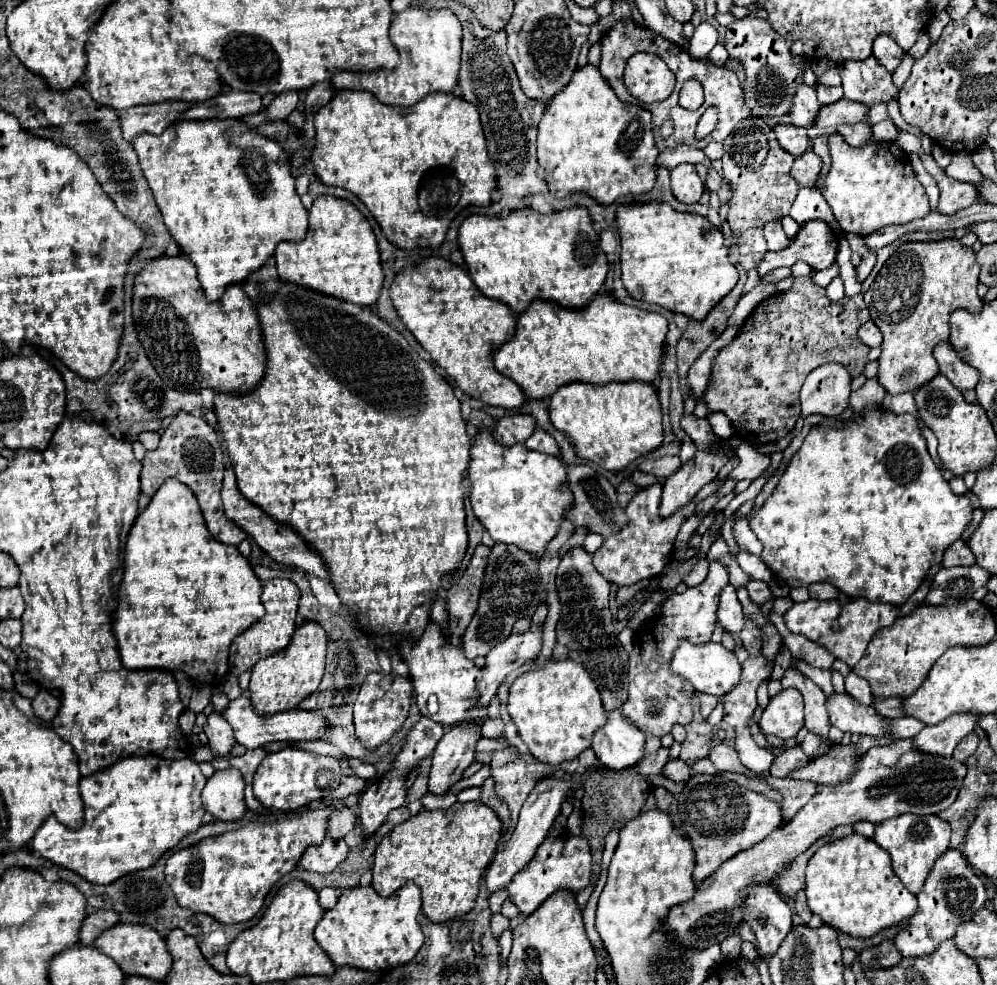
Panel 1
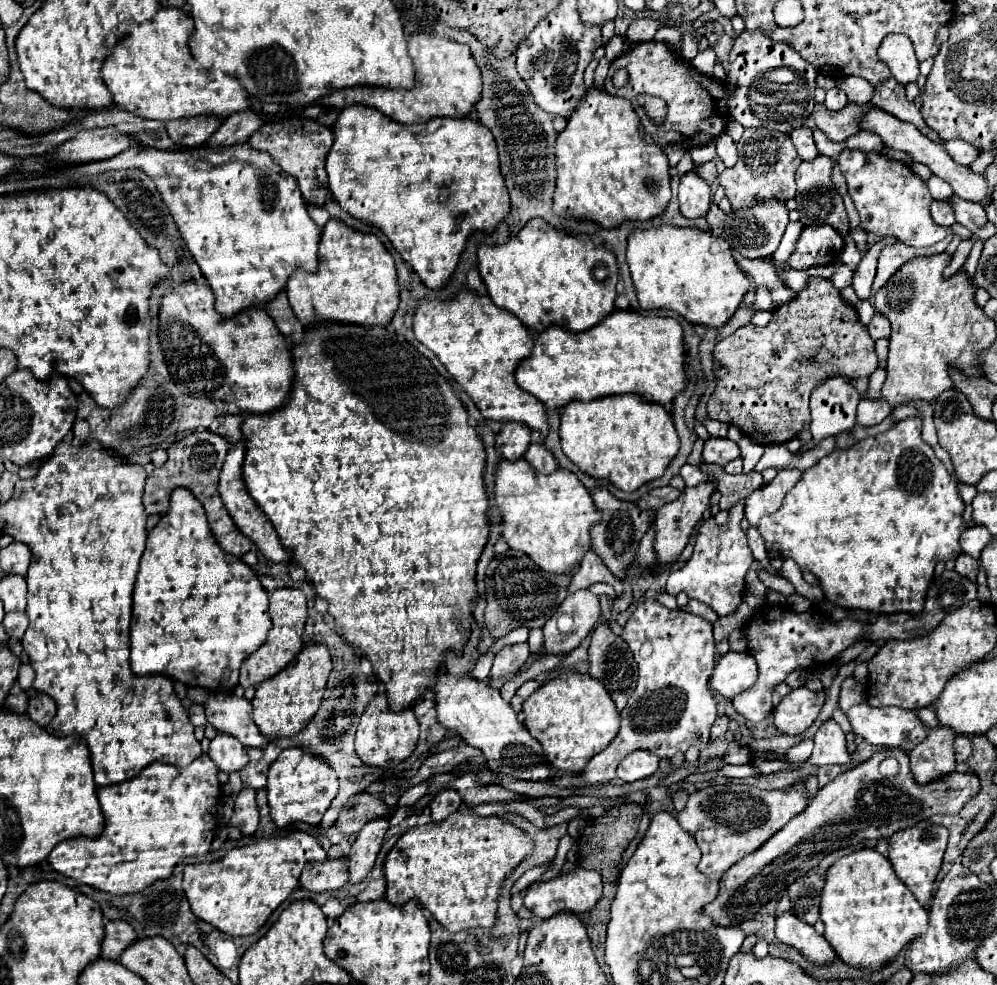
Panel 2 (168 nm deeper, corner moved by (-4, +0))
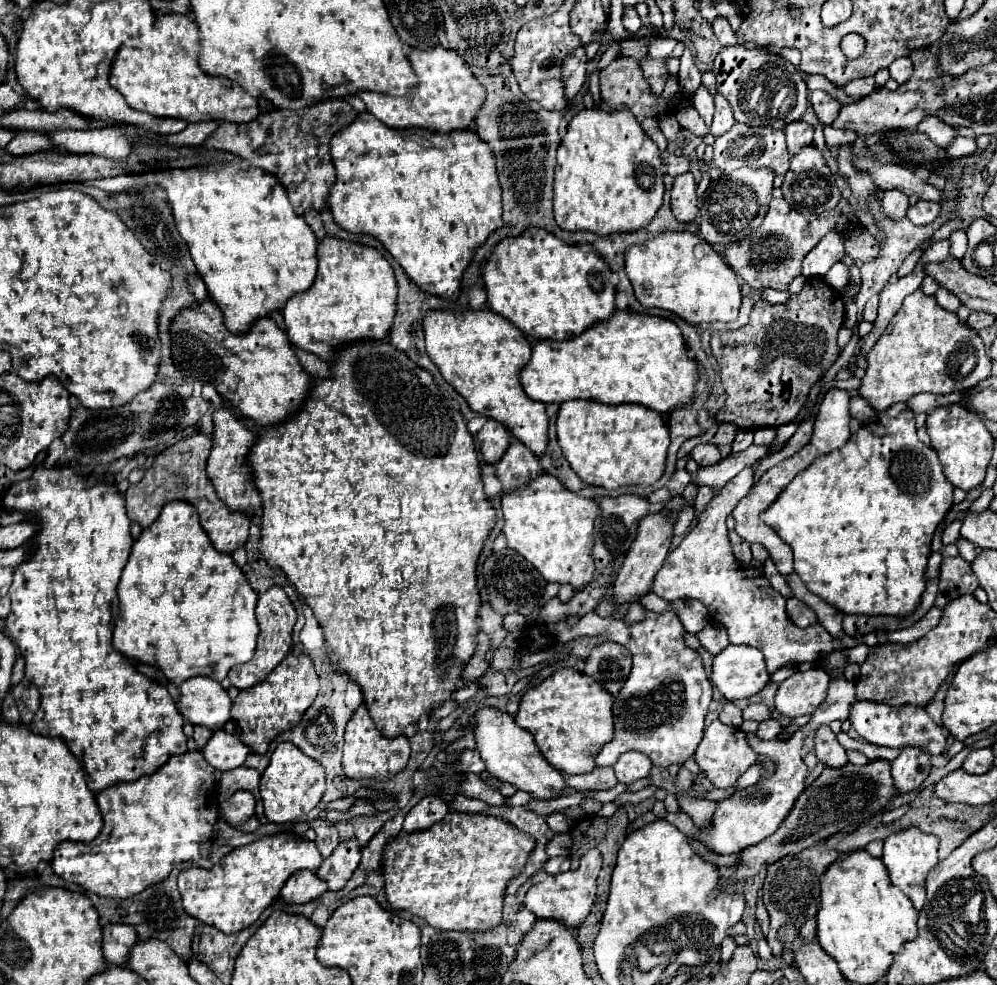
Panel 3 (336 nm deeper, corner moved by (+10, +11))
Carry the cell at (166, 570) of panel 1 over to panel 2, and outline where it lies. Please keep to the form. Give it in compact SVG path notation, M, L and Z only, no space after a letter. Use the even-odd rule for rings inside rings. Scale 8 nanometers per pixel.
M176 487L170 495L170 507L166 511L166 515L160 517L158 525L148 533L148 541L146 541L146 549L144 555L140 559L140 571L138 571L138 579L134 585L134 603L132 603L132 627L130 627L130 667L136 675L164 675L176 681L182 681L186 685L196 685L196 687L206 687L210 691L232 691L238 685L238 669L244 661L246 655L250 655L252 651L256 651L270 629L270 617L268 617L268 593L266 589L260 585L256 573L236 555L226 553L214 539L208 521L206 521L206 513L202 503L184 487Z

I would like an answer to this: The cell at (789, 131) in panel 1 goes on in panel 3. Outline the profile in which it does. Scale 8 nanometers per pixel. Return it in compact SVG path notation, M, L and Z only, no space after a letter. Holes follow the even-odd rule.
M796 122L796 124L788 124L784 128L786 132L786 140L788 140L788 152L790 156L794 156L802 146L810 146L812 144L812 134L814 134L814 126L806 124L806 122Z

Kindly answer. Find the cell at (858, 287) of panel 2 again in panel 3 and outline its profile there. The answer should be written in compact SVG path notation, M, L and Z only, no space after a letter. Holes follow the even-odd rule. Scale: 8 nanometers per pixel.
M887 190L882 198L882 212L891 220L898 220L906 216L909 197L899 190Z

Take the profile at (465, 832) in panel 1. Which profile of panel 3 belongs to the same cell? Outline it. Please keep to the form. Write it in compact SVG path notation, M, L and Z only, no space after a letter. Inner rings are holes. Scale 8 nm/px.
M448 812L446 814L446 820L442 820L442 824L436 824L434 828L430 828L430 832L418 832L414 836L406 836L404 832L400 836L396 836L388 846L386 846L386 862L384 862L384 882L386 882L386 898L388 898L388 904L392 906L392 910L406 910L414 916L420 916L424 918L430 926L434 926L436 930L460 930L460 932L488 932L492 928L496 928L500 922L502 922L502 906L504 906L504 892L506 892L506 886L512 878L516 878L526 862L528 862L528 856L532 854L536 846L536 840L534 836L518 830L516 826L496 818L496 816L490 816L490 814L464 814L464 812Z

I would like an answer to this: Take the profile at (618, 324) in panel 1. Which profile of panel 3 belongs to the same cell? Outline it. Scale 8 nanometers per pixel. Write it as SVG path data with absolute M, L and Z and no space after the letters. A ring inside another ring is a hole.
M616 312L610 322L598 322L588 328L584 334L554 342L542 340L532 348L532 358L520 374L524 392L544 404L566 400L594 400L600 404L640 404L658 414L670 414L672 410L694 402L694 386L698 382L696 362L688 356L680 328L666 318L634 314L634 312Z

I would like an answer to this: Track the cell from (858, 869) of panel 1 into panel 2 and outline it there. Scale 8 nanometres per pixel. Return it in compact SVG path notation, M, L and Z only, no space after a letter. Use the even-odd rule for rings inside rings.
M864 847L840 857L824 877L820 919L826 925L826 941L838 957L850 965L878 969L892 961L906 943L928 929L928 913L898 879L888 857Z

